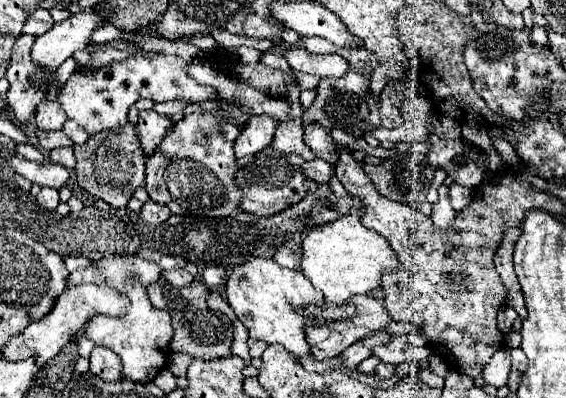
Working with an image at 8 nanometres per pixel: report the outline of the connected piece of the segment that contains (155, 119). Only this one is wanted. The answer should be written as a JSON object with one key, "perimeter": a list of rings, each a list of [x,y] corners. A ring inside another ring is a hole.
{"perimeter":[[[155,110],[139,112],[137,132],[139,132],[139,140],[143,144],[145,154],[151,154],[157,148],[157,144],[163,140],[163,136],[167,136],[173,124],[175,122],[169,116],[161,116]]]}

